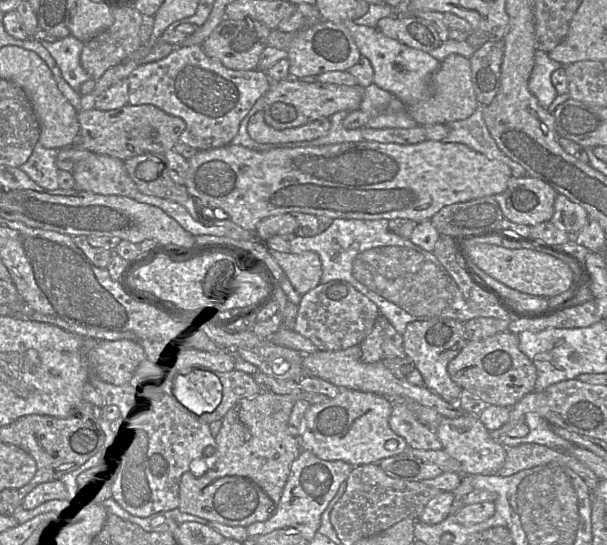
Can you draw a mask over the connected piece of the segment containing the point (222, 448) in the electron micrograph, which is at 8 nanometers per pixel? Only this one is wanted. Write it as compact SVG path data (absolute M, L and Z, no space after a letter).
M301 391L299 394L288 395L260 393L255 397L239 401L221 420L221 429L215 437L216 461L212 467L201 477L195 477L190 472L182 475L178 509L181 512L231 527L248 527L253 523L270 519L277 511L291 465L302 452L299 439L288 432L288 421L292 409L299 400L306 400L310 405L316 405L325 403L329 399L323 394Z

